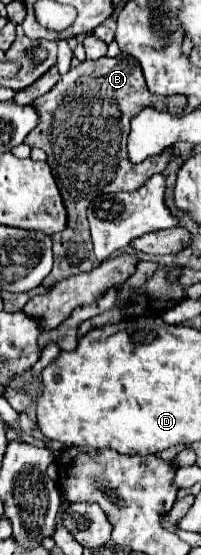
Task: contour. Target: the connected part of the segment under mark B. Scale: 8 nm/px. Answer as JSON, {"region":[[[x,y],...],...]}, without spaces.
{"region":[[[118,54],[116,58],[104,56],[94,62],[84,60],[80,66],[70,68],[64,76],[60,76],[48,94],[36,98],[34,106],[40,114],[40,122],[36,130],[24,138],[24,144],[42,148],[48,154],[46,162],[52,168],[68,210],[66,230],[52,236],[54,268],[48,278],[44,278],[44,286],[48,288],[52,282],[60,282],[80,272],[90,272],[100,264],[92,252],[86,220],[88,202],[104,192],[138,190],[152,174],[164,172],[174,156],[174,146],[170,146],[164,154],[156,154],[156,158],[146,158],[144,162],[132,166],[126,150],[130,120],[144,106],[154,106],[156,110],[172,114],[184,114],[184,106],[170,106],[166,98],[150,94],[146,82],[142,80],[140,64],[136,58],[124,54]]]}

